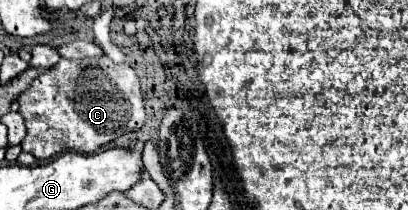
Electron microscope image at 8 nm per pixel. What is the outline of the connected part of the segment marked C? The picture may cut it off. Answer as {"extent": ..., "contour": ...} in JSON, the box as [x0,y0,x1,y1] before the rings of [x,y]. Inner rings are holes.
{"extent":[18,54,146,160],"contour":[[[106,54],[86,60],[60,58],[58,64],[38,74],[28,92],[18,96],[28,134],[22,150],[38,160],[48,160],[66,150],[92,154],[118,136],[142,128],[146,114],[136,72],[128,64],[116,64]]]}

